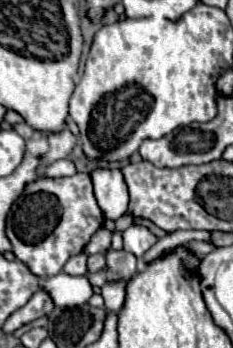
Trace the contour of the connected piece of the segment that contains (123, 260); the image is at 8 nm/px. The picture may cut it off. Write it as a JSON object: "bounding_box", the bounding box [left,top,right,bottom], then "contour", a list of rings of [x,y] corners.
{"bounding_box":[87,249,137,287],"contour":[[[111,249],[111,251],[107,251],[107,267],[99,273],[89,273],[87,277],[89,277],[91,285],[101,287],[109,279],[127,279],[127,277],[135,275],[137,273],[135,263],[137,263],[135,255],[131,255],[123,249],[119,249],[119,251]]]}

